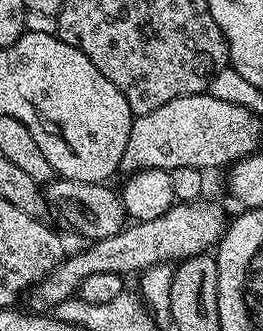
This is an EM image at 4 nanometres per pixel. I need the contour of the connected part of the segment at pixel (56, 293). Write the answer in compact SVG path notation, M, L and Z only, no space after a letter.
M207 201L176 202L169 208L169 212L165 212L165 216L157 216L157 220L132 221L124 225L121 232L94 239L76 254L68 253L62 262L55 265L37 285L27 291L26 309L32 314L50 315L62 301L76 297L81 280L95 275L96 272L135 276L148 270L150 266L171 264L176 260L208 253L212 248L218 247L228 228L229 218L228 215L223 215L223 210L217 203Z

